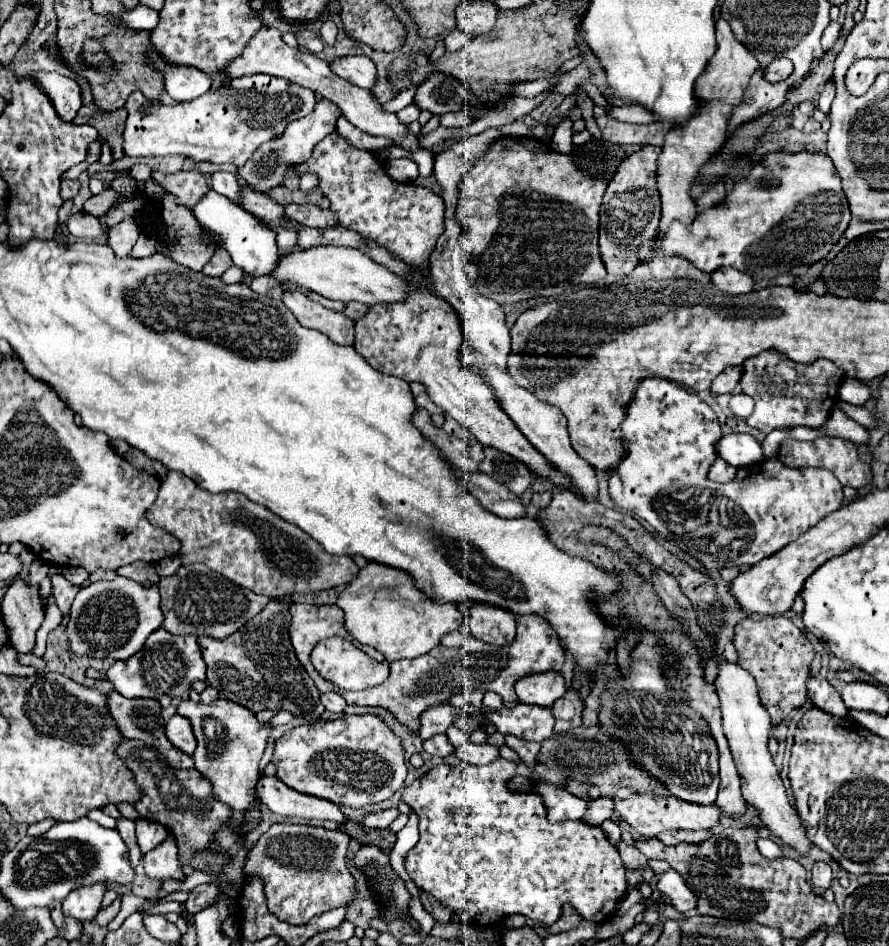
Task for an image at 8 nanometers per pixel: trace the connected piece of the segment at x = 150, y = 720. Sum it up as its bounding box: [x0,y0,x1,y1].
[108,692,194,768]

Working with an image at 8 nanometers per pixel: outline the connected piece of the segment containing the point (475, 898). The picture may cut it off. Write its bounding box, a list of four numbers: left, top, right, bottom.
[402,758,626,926]

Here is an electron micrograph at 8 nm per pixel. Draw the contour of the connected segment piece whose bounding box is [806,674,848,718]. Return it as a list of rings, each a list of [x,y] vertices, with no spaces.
[[[810,674],[806,680],[806,688],[808,688],[808,698],[816,708],[834,716],[842,716],[842,718],[848,716],[848,710],[842,706],[842,698],[838,690],[828,680]]]

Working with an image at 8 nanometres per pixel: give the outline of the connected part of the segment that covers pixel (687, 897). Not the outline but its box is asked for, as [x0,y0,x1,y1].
[656,870,698,914]

